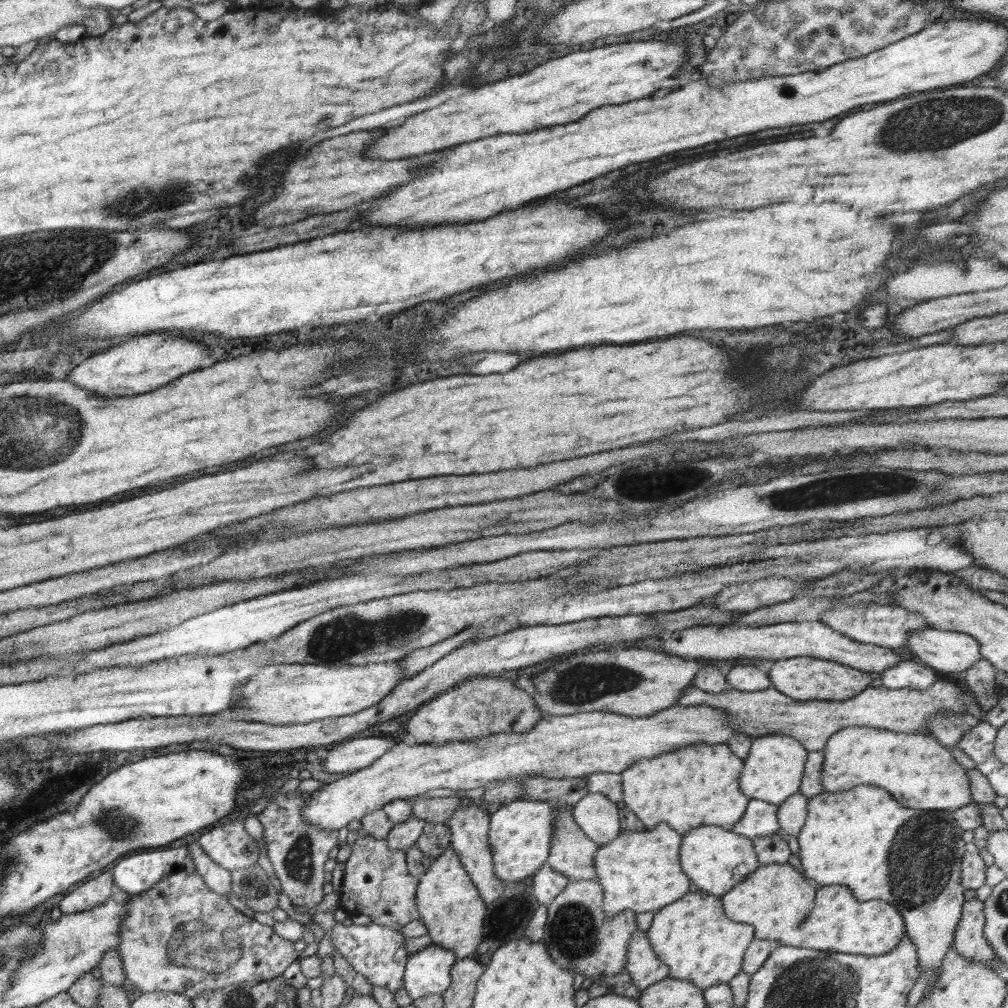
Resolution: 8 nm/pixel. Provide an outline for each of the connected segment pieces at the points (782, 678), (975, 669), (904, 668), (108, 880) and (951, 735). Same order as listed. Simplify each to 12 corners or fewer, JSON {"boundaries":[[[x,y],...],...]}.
{"boundaries":[[[812,657],[776,661],[771,687],[799,701],[846,700],[868,673]],[[978,659],[964,683],[982,710],[999,702],[994,665]],[[917,660],[882,673],[882,687],[924,691],[935,670]],[[111,871],[64,896],[62,914],[86,912],[114,894]],[[938,711],[929,730],[944,747],[958,747],[979,720]]]}

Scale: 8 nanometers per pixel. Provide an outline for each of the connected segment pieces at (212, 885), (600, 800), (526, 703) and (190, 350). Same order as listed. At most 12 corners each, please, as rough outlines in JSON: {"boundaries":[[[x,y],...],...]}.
{"boundaries":[[[197,841],[188,842],[196,873],[207,887],[227,897],[231,871],[216,864]],[[588,793],[571,815],[590,840],[603,845],[622,830],[620,806]],[[512,680],[459,682],[407,720],[418,744],[530,730],[544,712]],[[148,334],[84,360],[69,378],[105,399],[198,370],[210,350]]]}

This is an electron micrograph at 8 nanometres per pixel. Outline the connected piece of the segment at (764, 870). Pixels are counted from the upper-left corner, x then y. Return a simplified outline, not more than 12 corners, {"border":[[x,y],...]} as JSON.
{"border":[[761,864],[722,895],[774,950],[814,910],[814,884]]}

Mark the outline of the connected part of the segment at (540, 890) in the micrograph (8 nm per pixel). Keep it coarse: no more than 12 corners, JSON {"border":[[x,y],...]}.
{"border":[[550,865],[532,876],[538,903],[549,905],[569,884]]}

